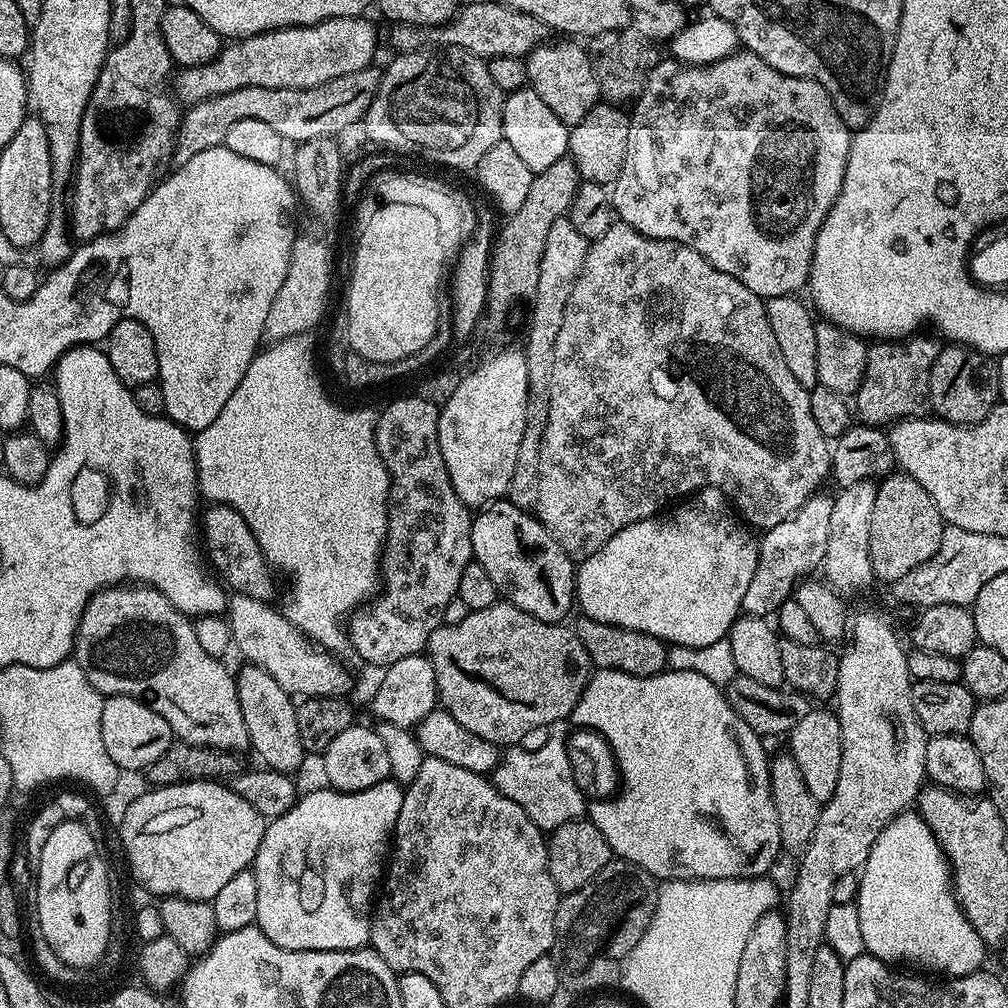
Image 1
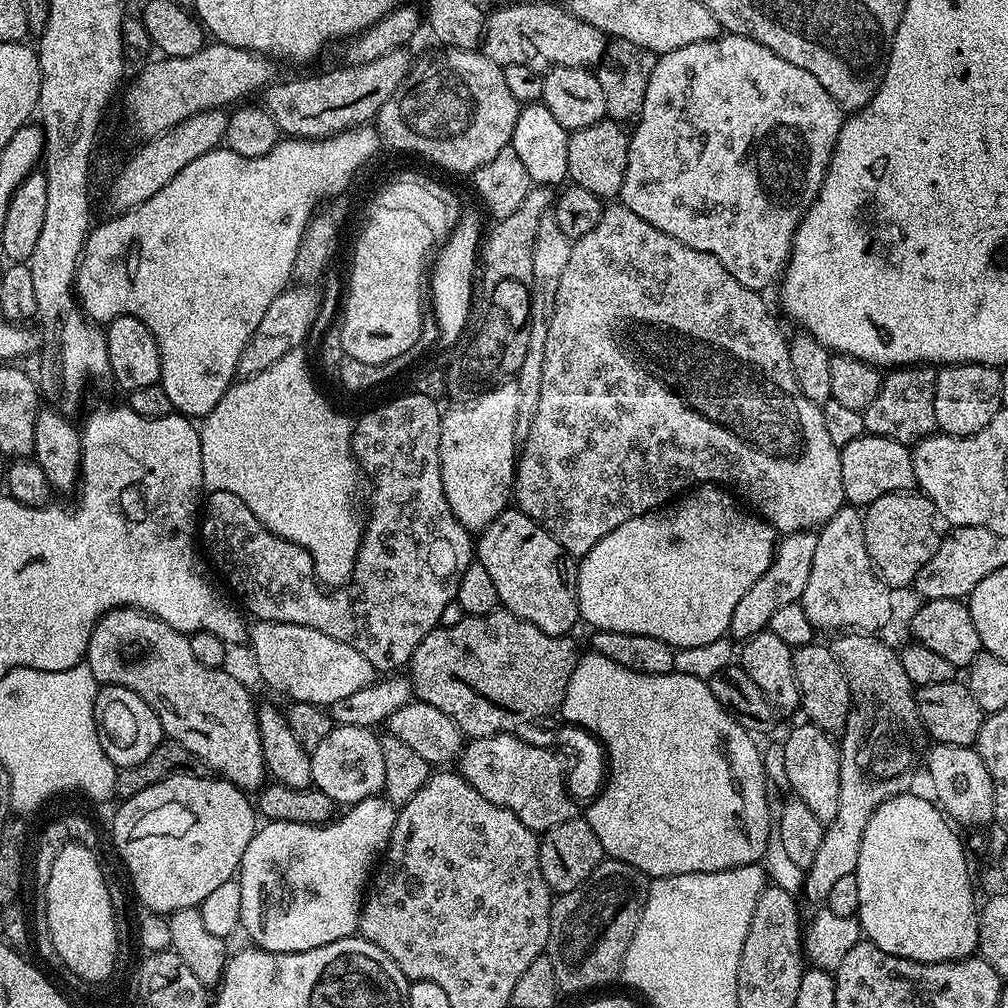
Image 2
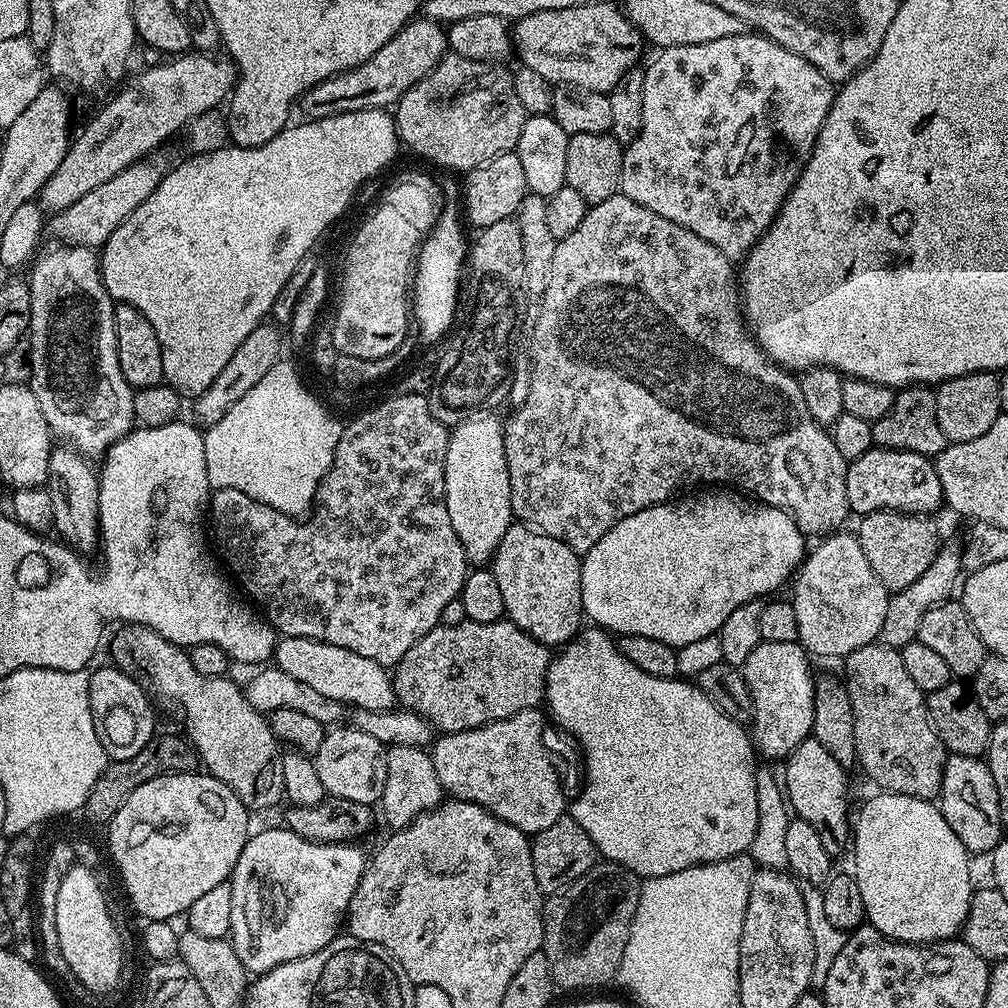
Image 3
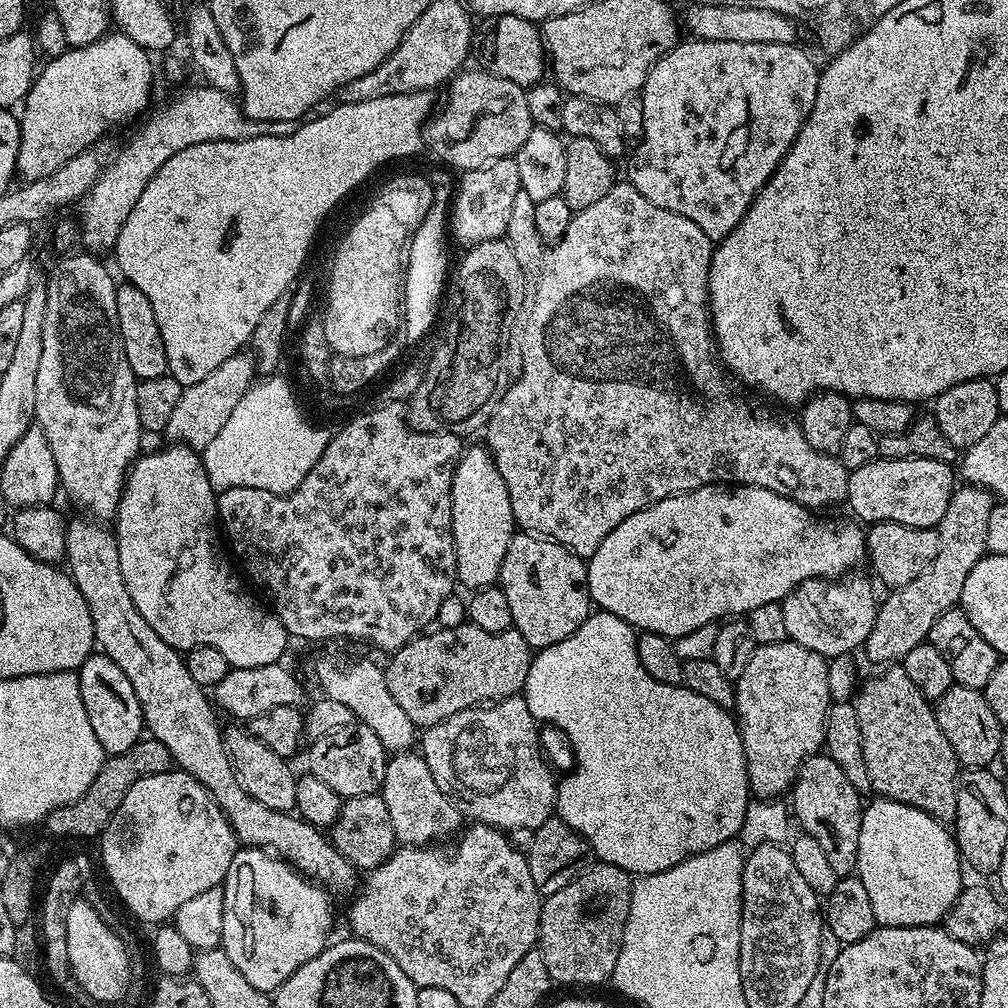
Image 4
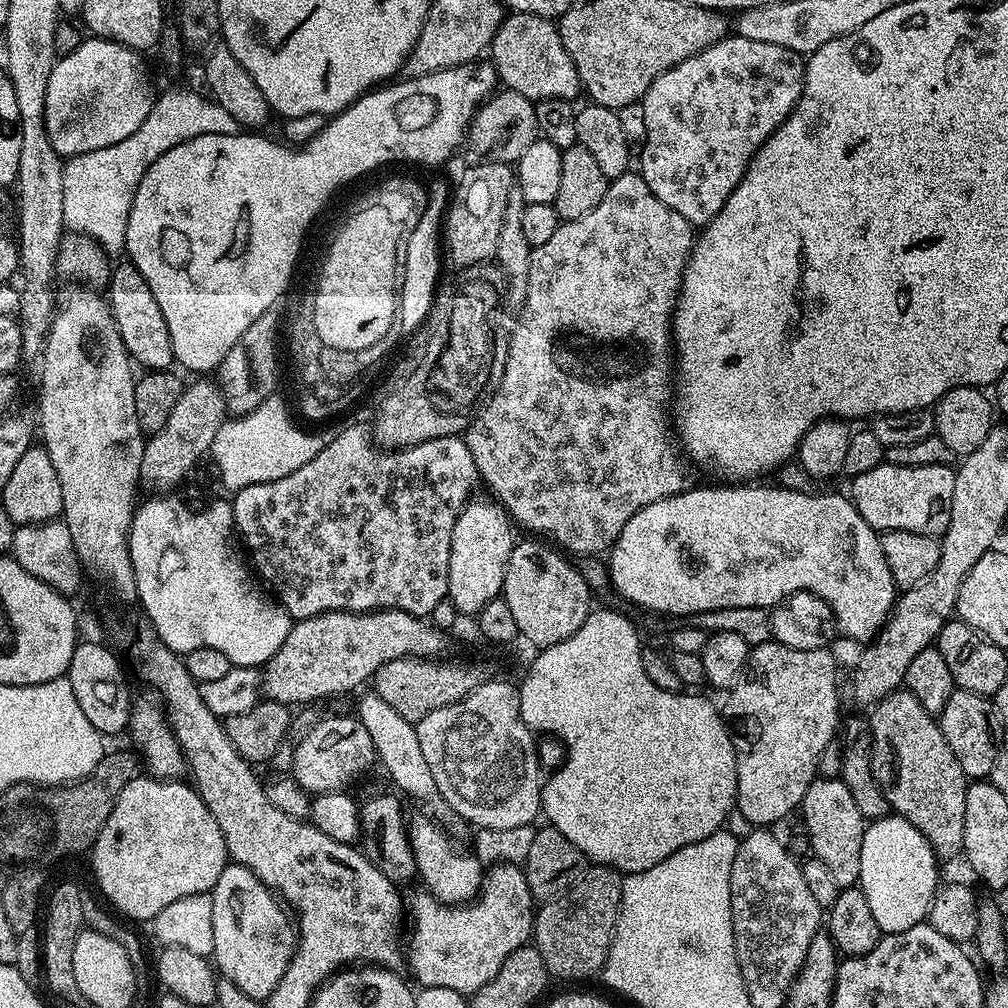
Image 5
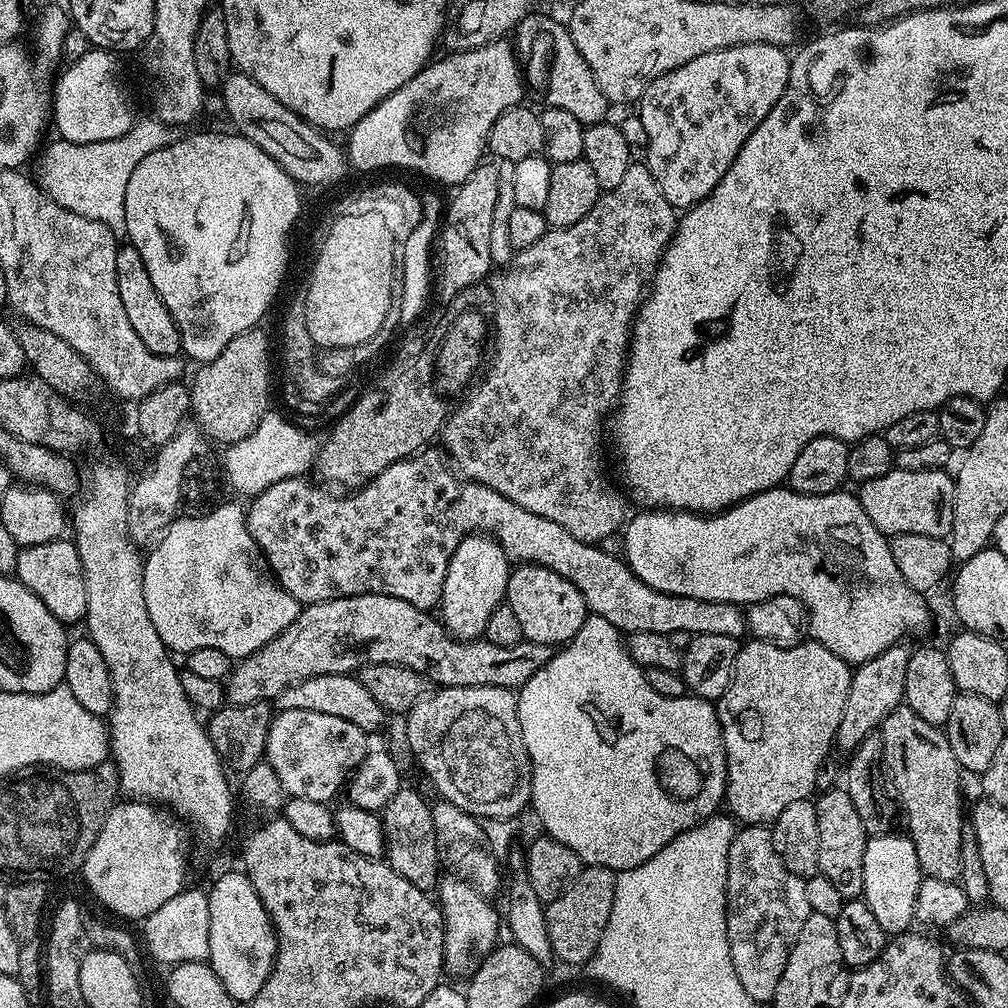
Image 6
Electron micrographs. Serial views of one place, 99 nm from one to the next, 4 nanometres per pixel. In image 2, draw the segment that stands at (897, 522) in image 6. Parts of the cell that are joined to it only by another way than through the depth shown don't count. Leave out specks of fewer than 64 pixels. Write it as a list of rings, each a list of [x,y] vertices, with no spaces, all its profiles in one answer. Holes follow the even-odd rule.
[[[867,434],[859,436],[840,449],[840,461],[842,490],[849,505],[867,506],[886,494],[907,492],[916,484],[912,448],[897,440]]]

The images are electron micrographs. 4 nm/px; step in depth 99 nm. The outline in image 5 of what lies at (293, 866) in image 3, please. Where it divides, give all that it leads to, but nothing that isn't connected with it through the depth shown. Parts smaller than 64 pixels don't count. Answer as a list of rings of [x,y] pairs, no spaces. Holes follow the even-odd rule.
[[[229,863],[222,870],[210,895],[214,902],[212,956],[219,975],[234,982],[242,994],[250,994],[250,998],[261,1002],[267,1001],[278,982],[282,982],[288,963],[296,953],[297,925],[272,889],[240,864]]]

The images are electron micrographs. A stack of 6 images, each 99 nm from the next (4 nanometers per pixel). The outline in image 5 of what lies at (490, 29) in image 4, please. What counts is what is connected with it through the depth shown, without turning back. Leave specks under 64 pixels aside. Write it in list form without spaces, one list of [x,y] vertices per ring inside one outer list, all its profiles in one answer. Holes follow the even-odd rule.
[[[513,12],[505,15],[490,45],[490,62],[496,68],[499,83],[505,89],[522,94],[530,101],[575,101],[582,85],[566,46],[562,46],[560,29],[547,16]]]

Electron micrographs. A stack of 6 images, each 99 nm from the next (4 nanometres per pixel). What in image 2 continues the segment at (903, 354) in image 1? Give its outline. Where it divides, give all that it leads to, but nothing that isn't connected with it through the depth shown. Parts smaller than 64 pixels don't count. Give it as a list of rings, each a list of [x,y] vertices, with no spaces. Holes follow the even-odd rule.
[[[897,366],[883,373],[874,402],[864,408],[864,431],[869,436],[897,440],[909,446],[937,431],[934,418],[934,382],[937,369],[932,366]]]

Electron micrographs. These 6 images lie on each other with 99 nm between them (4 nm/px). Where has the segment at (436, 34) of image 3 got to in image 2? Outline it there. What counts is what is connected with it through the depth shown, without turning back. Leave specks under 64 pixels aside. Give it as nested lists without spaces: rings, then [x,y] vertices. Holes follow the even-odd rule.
[[[407,47],[395,48],[365,64],[345,63],[344,68],[332,68],[321,76],[304,76],[285,84],[273,82],[263,89],[262,106],[288,138],[318,140],[335,136],[345,128],[367,125],[375,121],[386,98],[390,98],[408,77],[414,63],[413,57],[408,57],[408,51]]]

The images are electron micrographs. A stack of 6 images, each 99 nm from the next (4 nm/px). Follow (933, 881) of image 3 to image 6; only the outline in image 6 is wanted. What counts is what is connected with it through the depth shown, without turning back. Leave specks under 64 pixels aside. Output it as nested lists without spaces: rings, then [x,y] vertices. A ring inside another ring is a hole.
[[[889,834],[873,836],[866,846],[864,855],[863,900],[874,910],[874,918],[878,918],[878,926],[882,926],[885,934],[899,934],[913,927],[916,914],[916,899],[920,889],[922,873],[918,862],[918,850],[914,850],[914,842],[906,834]]]

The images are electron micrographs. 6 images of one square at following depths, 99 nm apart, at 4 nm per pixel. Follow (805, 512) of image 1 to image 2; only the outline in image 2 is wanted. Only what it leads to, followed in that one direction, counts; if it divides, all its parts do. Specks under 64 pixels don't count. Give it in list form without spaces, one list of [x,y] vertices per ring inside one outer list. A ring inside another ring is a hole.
[[[812,530],[789,532],[779,537],[770,570],[766,570],[766,574],[762,574],[762,578],[758,578],[758,582],[754,582],[754,586],[750,586],[746,594],[742,594],[738,606],[734,606],[734,614],[730,614],[727,635],[733,641],[743,642],[754,634],[765,631],[770,618],[774,618],[781,606],[790,606],[802,600],[813,565],[816,538],[817,533]]]

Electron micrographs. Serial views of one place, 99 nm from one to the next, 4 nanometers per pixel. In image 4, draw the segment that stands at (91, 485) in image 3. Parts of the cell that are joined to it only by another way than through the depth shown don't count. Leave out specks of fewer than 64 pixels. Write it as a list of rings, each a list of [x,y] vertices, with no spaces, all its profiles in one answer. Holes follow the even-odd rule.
[[[92,518],[83,519],[67,521],[66,571],[74,586],[78,586],[82,598],[86,598],[99,651],[110,657],[118,670],[130,678],[130,686],[134,686],[134,694],[138,694],[147,735],[162,742],[162,746],[170,750],[173,765],[194,777],[216,799],[241,845],[275,854],[329,893],[346,891],[355,882],[357,869],[338,852],[321,829],[300,819],[299,815],[270,810],[246,794],[232,769],[221,725],[216,725],[218,712],[209,693],[190,678],[184,656],[158,638],[154,626],[138,614],[138,606],[134,606],[134,598],[130,598],[126,586],[115,535],[109,529],[107,532],[103,523]]]

